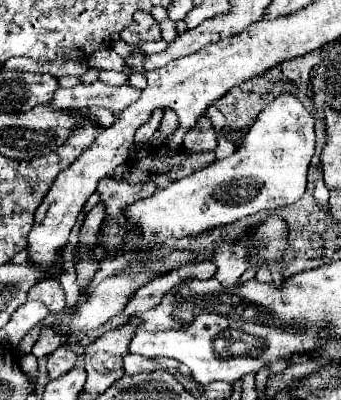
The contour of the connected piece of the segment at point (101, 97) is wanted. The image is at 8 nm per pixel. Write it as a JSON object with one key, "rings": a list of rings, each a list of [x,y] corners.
{"rings":[[[95,81],[91,85],[79,83],[73,89],[57,89],[53,99],[49,101],[55,109],[81,109],[81,107],[107,107],[115,113],[121,113],[125,107],[135,103],[141,97],[141,89],[125,83],[125,85],[105,85],[103,81]]]}

